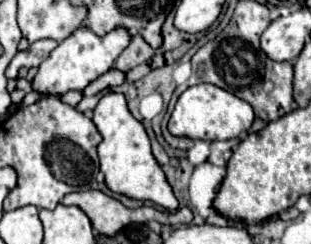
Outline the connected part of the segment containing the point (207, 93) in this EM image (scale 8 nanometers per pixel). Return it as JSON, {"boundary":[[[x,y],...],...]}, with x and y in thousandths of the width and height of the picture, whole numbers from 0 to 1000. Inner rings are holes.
{"boundary":[[[646,340],[595,365],[550,463],[543,488],[543,537],[576,561],[614,561],[614,570],[659,570],[659,578],[723,578],[768,561],[781,537],[801,537],[814,504],[814,447],[794,414],[756,398],[749,381],[678,348],[678,340]]]}

